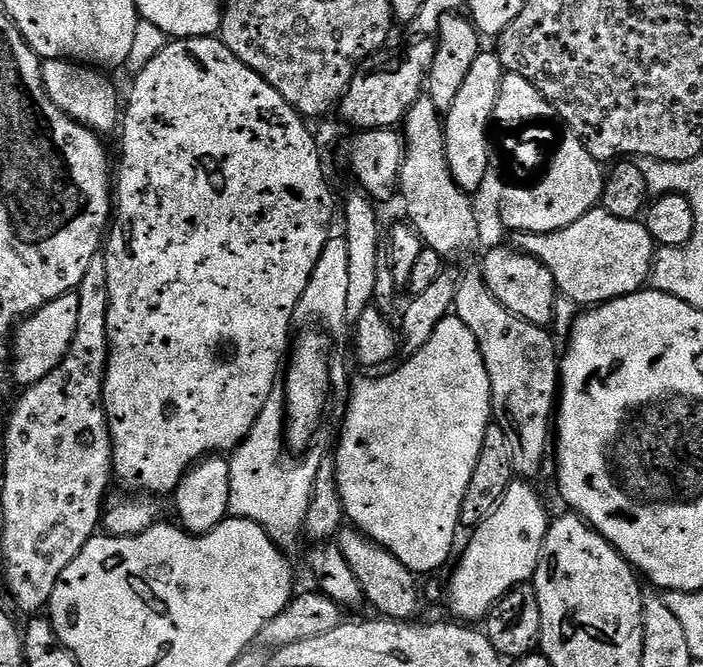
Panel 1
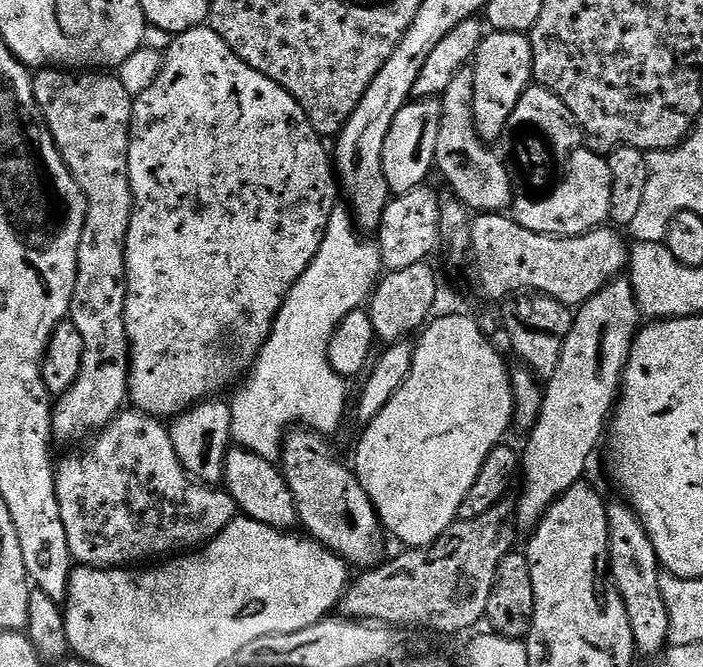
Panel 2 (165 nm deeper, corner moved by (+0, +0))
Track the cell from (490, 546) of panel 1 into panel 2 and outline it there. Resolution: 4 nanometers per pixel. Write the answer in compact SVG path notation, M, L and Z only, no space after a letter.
M617 278L581 304L572 321L572 332L560 345L558 366L552 376L547 377L544 401L540 417L527 437L528 445L522 448L522 480L524 489L516 504L516 522L521 529L531 530L548 513L548 508L570 486L581 483L584 467L596 447L601 447L606 432L606 421L613 415L614 405L624 378L624 367L632 352L632 339L642 324L642 313L634 298L632 281Z

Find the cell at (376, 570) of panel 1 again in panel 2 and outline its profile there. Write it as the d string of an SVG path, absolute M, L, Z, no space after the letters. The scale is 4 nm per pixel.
M307 426L293 427L284 437L279 463L290 486L290 494L294 494L299 527L349 565L357 564L357 569L371 570L385 559L385 529L355 471L349 465L347 468L324 440L327 439L321 433Z

